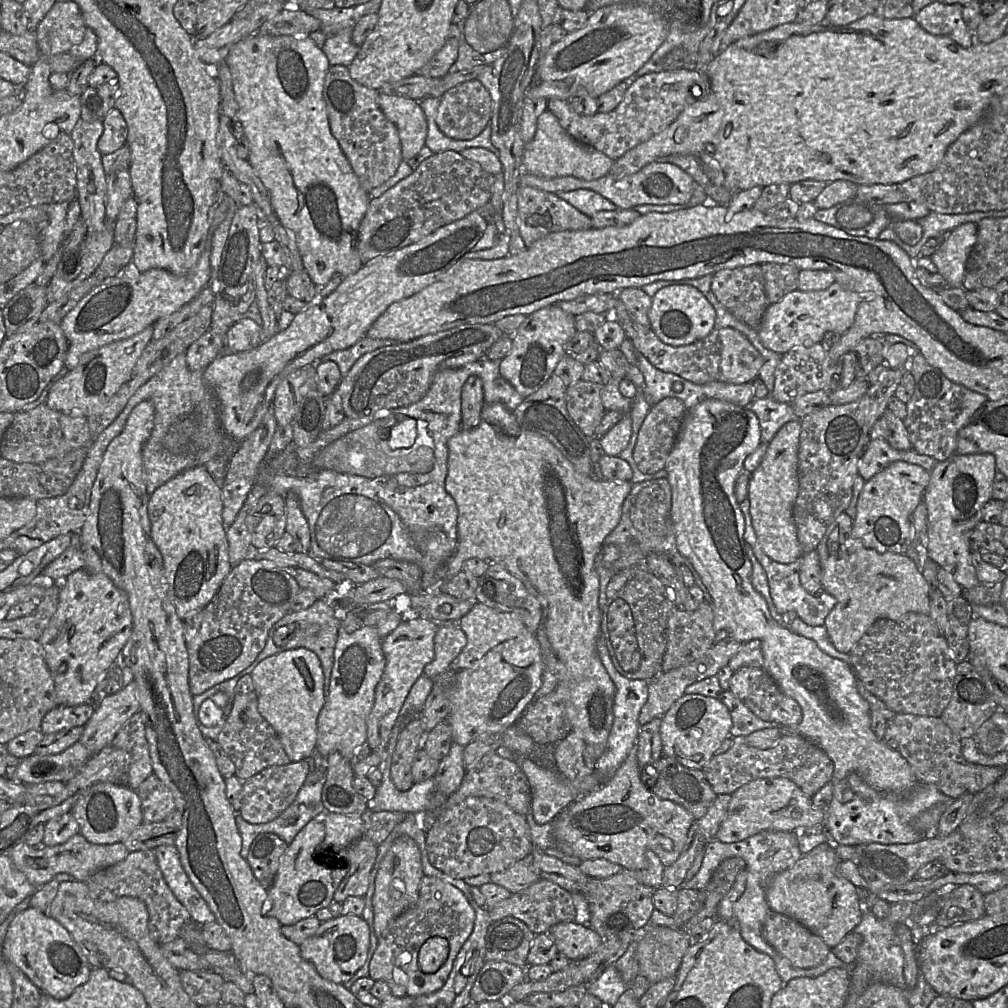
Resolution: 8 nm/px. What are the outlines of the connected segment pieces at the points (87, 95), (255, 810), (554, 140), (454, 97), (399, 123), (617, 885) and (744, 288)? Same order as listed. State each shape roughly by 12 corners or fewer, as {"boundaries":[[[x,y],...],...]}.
{"boundaries":[[[117,81],[88,85],[80,119],[103,119],[114,107]],[[305,760],[269,766],[243,782],[245,821],[272,821],[294,801]],[[550,111],[525,145],[523,170],[585,181],[615,160],[572,138]],[[474,79],[440,97],[435,121],[470,140],[490,119],[490,94]],[[379,92],[397,127],[404,160],[426,148],[427,120],[418,101]],[[641,870],[588,878],[589,926],[603,937],[646,926]],[[761,265],[723,269],[711,290],[757,329],[770,305]]]}

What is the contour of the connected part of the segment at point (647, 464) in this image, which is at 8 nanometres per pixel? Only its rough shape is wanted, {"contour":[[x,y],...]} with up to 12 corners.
{"contour":[[677,397],[650,407],[633,450],[654,474],[680,432],[687,408]]}

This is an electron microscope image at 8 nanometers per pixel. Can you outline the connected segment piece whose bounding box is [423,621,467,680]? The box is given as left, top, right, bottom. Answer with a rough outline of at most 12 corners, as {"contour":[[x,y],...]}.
{"contour":[[439,624],[434,660],[423,675],[434,680],[449,669],[467,642],[458,624]]}

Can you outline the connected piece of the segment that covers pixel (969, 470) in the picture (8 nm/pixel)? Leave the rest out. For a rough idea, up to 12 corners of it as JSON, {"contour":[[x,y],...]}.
{"contour":[[953,454],[924,492],[927,557],[979,584],[968,534],[992,499],[996,458]]}

